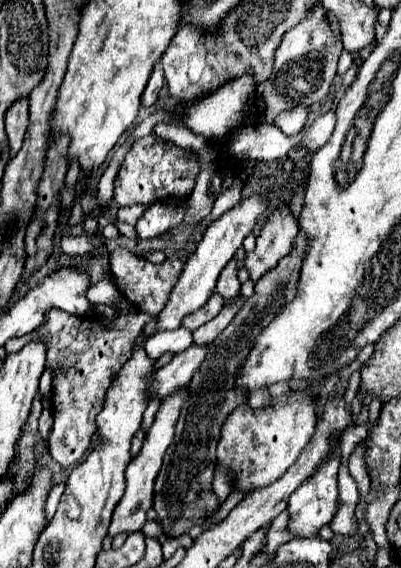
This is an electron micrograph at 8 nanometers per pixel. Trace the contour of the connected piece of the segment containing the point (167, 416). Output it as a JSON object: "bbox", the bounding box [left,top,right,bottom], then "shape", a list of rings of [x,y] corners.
{"bbox":[108,388,188,538],"shape":[[[180,388],[178,392],[174,392],[172,396],[168,396],[168,400],[164,400],[164,404],[160,406],[160,410],[156,414],[156,420],[154,420],[148,436],[144,438],[144,444],[142,444],[140,454],[128,464],[128,468],[126,468],[126,490],[124,490],[122,500],[114,508],[112,522],[110,522],[110,528],[108,528],[108,536],[110,538],[116,538],[122,532],[134,534],[134,532],[140,532],[142,530],[142,526],[146,522],[146,512],[152,506],[154,480],[156,480],[156,476],[160,472],[164,452],[172,444],[172,440],[174,440],[174,424],[178,420],[178,414],[180,414],[182,404],[186,402],[186,396],[188,396],[188,388]]]}

